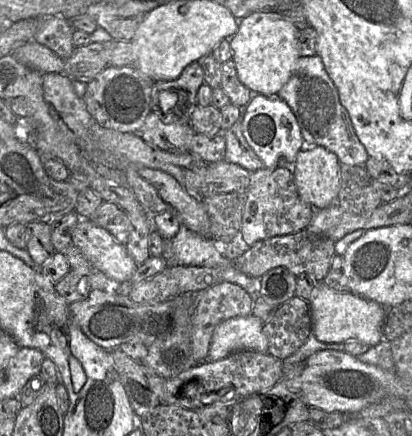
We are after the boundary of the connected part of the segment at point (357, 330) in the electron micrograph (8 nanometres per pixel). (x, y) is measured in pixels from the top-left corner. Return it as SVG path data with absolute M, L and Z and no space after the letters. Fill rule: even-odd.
M319 281L313 290L310 301L312 332L324 343L345 343L358 340L375 346L383 339L385 309L375 301L353 292L339 292Z

